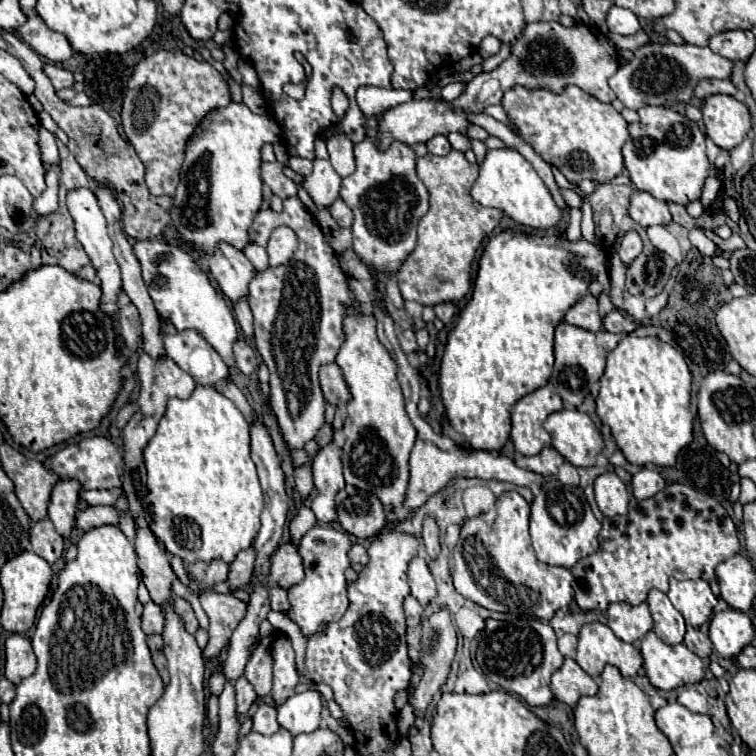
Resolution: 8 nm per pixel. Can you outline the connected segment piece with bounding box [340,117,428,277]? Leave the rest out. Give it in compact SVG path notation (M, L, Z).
M378 117L368 119L368 129L366 129L366 139L354 145L354 155L356 155L356 171L348 177L344 177L344 185L340 189L340 197L352 207L354 211L354 251L360 255L360 259L368 267L376 267L382 277L386 277L390 271L396 273L406 255L414 249L416 245L416 225L418 219L428 211L428 191L424 183L416 175L416 157L412 147L404 143L392 143L388 151L380 151L376 147L376 125Z

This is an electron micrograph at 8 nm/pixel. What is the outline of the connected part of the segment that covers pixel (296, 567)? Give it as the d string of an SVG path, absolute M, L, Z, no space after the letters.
M284 543L270 557L270 583L292 587L304 579L304 563L298 553L298 545Z

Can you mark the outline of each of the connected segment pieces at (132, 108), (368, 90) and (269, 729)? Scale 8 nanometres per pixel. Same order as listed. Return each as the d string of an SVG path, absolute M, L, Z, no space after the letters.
M156 51L134 67L132 75L126 81L126 93L122 103L122 127L130 145L136 149L138 157L146 167L146 185L152 195L174 195L180 167L184 163L186 143L192 131L198 127L198 123L210 109L224 107L228 103L230 91L226 79L210 63L200 63L180 51Z
M360 87L356 93L356 101L364 115L382 115L386 109L392 109L400 103L412 99L410 91L404 89L384 89L384 87Z
M258 705L252 719L254 719L254 731L260 735L272 735L280 729L280 725L276 721L276 707L274 705Z

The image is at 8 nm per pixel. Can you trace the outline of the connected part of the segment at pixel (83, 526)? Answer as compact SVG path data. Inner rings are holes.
M86 507L76 513L74 527L80 531L88 531L100 525L118 525L118 509L116 507Z

